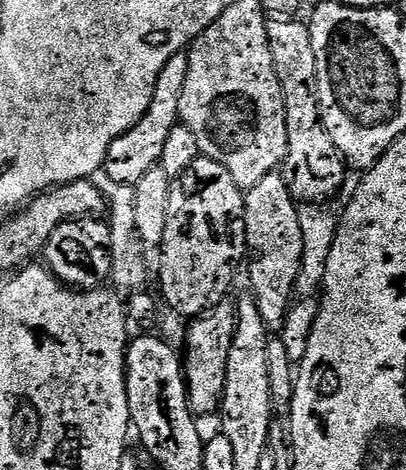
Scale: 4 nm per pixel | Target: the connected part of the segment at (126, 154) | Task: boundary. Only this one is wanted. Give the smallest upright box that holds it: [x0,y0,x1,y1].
[103,52,187,186]

